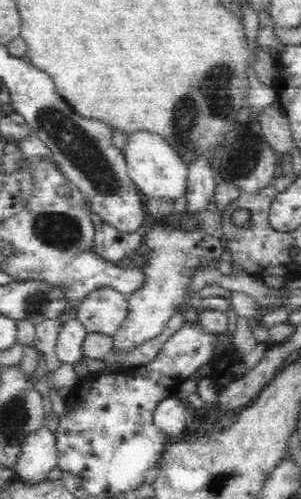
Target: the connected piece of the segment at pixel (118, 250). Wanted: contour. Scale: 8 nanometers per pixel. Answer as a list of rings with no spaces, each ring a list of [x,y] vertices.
[[[107,221],[93,227],[87,251],[103,260],[122,259],[134,252],[144,237],[138,231],[124,231]]]

